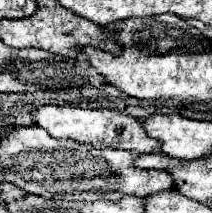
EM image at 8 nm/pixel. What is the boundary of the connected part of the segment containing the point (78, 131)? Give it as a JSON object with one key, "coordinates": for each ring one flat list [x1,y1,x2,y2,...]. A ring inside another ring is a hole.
{"coordinates":[[44,105,32,111,32,119,36,125,46,129,54,139,72,139,78,143,90,143,96,149,126,149,136,153,158,153,160,145,156,139,148,139,144,135,144,127,132,115,124,115,114,109,82,109,82,107,60,107,60,105]]}

